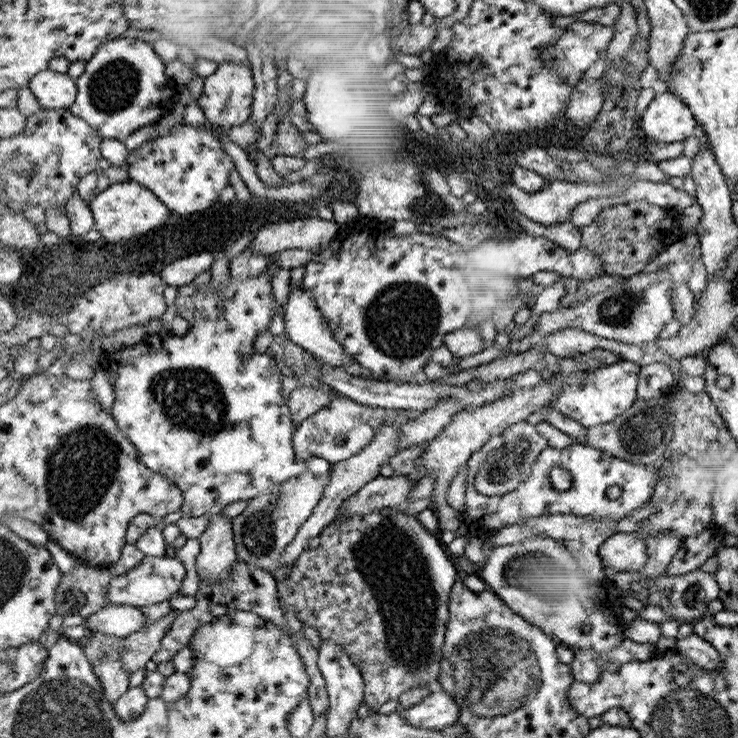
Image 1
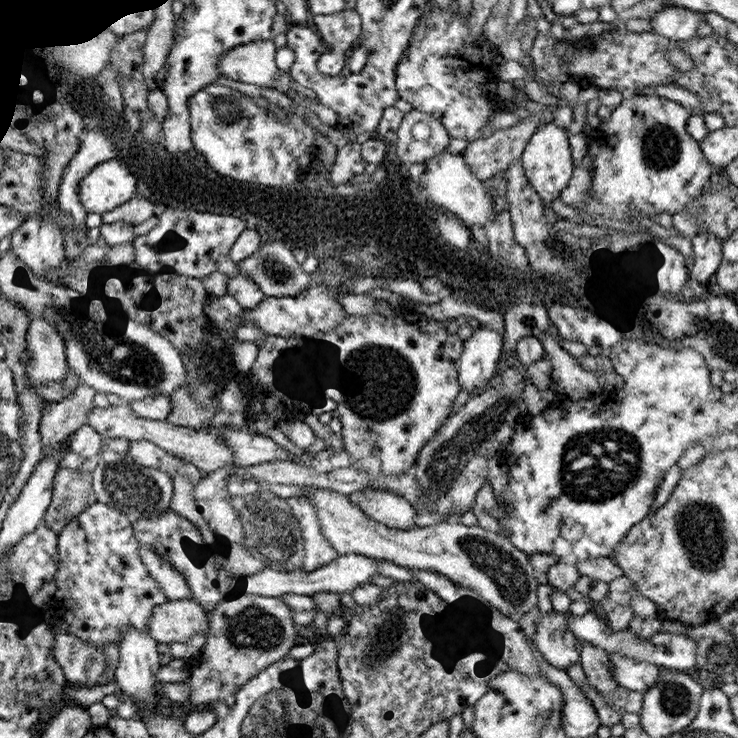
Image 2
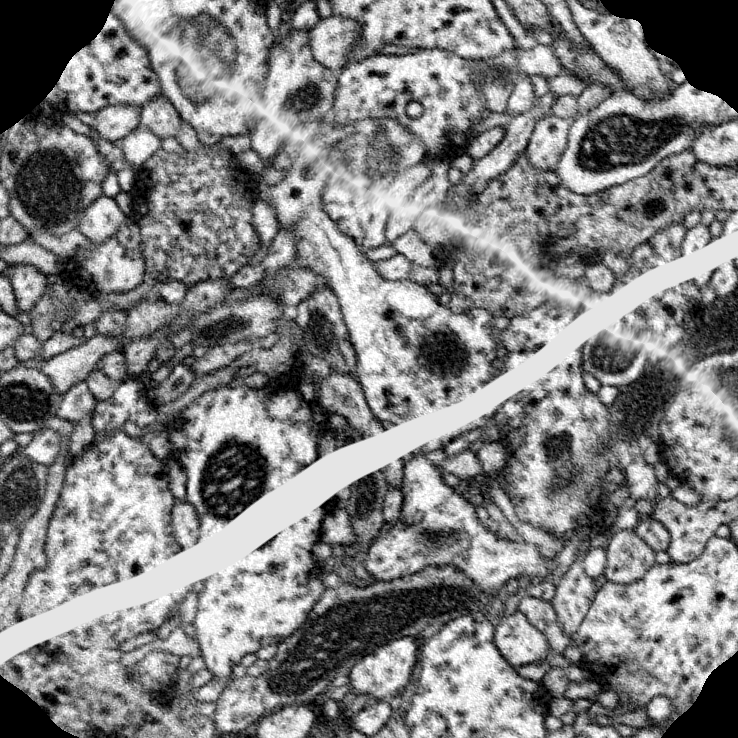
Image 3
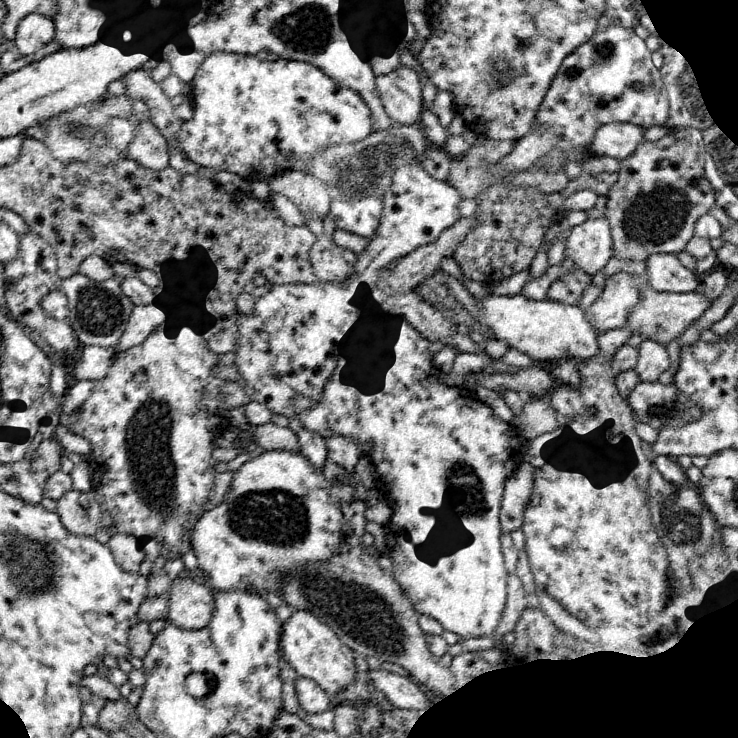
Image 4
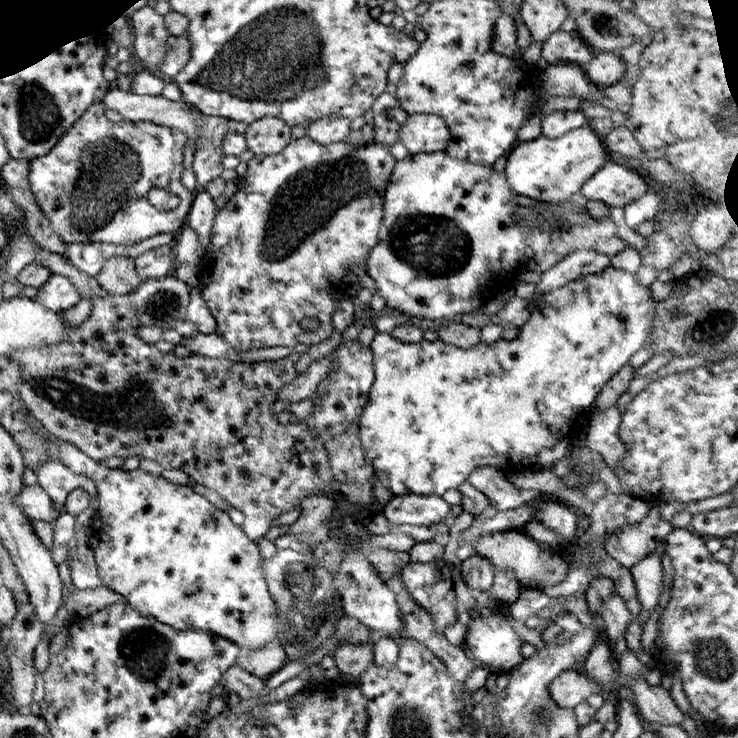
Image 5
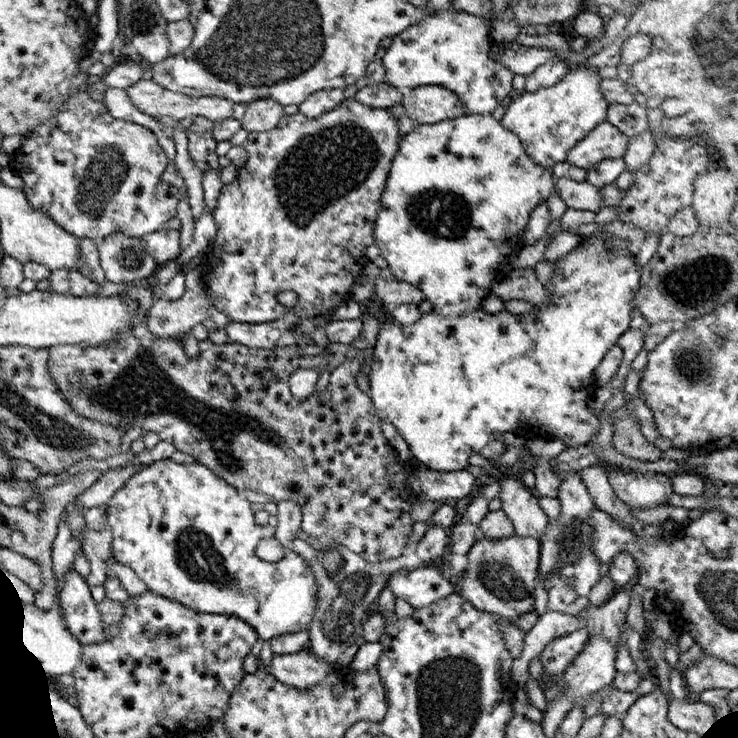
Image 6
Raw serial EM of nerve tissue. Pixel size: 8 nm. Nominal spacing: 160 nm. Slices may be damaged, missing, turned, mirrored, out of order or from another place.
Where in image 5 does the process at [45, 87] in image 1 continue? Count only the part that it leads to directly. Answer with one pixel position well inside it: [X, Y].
[543, 13]

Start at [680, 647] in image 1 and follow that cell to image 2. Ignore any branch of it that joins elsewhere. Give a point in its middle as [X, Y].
[72, 724]

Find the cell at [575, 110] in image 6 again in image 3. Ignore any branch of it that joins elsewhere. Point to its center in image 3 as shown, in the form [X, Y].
[387, 670]

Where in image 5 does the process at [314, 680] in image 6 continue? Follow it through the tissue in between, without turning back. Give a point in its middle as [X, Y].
[236, 681]

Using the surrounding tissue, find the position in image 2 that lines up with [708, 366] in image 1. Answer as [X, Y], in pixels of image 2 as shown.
[74, 432]

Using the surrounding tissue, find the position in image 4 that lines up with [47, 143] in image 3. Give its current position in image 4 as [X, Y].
[664, 160]

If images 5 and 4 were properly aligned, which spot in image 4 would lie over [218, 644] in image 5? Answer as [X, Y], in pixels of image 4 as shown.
[353, 74]

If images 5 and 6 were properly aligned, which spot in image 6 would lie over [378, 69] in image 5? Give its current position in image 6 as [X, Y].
[370, 39]

